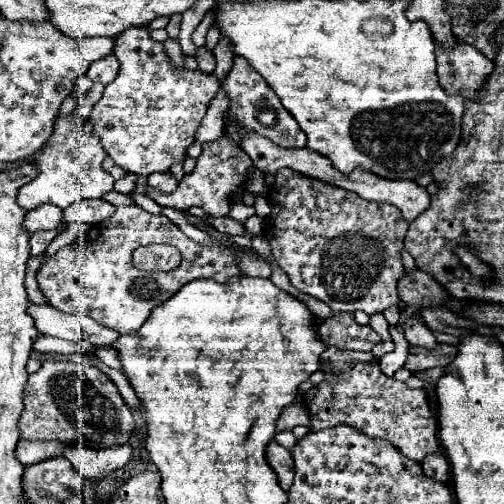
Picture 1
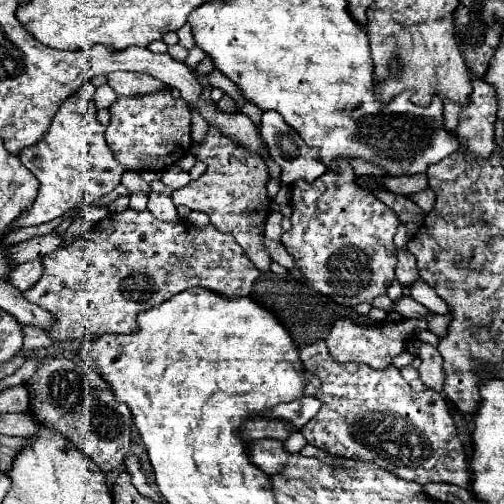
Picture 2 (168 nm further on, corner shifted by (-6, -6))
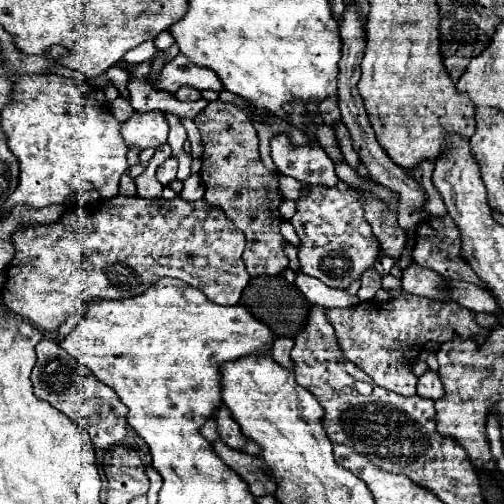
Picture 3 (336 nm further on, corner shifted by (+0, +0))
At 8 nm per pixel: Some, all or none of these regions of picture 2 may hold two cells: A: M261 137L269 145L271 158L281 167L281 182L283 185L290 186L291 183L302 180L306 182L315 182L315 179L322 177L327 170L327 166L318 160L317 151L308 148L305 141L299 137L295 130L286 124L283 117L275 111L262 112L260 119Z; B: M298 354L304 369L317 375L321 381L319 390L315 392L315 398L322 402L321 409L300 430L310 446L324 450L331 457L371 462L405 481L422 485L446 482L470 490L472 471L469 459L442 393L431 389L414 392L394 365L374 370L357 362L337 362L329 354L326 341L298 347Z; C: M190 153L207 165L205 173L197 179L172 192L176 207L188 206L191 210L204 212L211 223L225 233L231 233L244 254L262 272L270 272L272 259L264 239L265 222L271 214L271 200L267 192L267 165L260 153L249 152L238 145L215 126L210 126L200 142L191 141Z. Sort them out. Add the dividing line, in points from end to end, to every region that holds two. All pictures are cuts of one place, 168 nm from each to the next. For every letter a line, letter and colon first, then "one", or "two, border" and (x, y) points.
A: one
B: one
C: one

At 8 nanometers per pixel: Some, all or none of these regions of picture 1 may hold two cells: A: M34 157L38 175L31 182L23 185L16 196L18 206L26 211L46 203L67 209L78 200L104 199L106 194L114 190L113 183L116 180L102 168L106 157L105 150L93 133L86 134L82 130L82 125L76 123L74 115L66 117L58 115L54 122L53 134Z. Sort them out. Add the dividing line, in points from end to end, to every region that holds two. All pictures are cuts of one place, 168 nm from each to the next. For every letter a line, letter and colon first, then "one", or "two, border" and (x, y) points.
A: one

